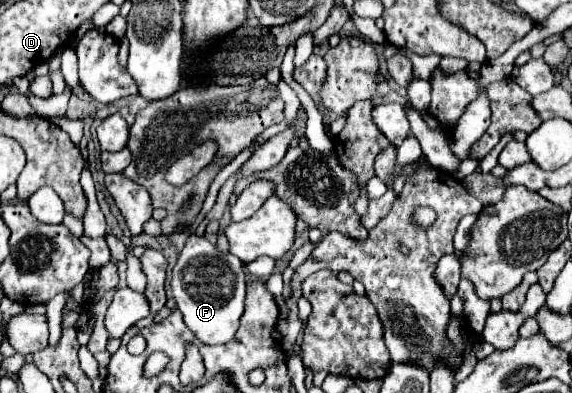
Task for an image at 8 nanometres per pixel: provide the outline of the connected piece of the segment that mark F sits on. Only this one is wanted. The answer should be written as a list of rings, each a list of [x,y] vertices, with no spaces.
[[[195,233],[187,239],[171,275],[171,291],[185,325],[203,343],[227,343],[233,339],[245,301],[245,271],[241,259],[221,253],[209,239]]]

